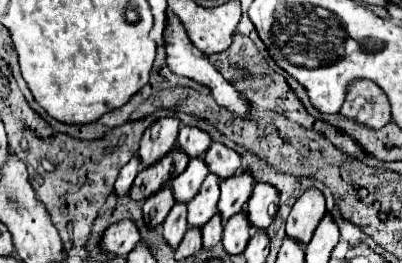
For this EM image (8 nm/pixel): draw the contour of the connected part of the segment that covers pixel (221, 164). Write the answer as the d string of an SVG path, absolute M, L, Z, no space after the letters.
M214 141L208 147L208 153L204 155L204 161L208 163L210 173L218 175L220 179L226 179L226 177L238 173L240 167L242 167L240 155L234 149L230 149L230 147L226 147L224 143L218 143L218 141Z

